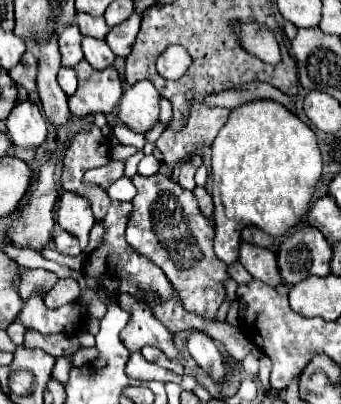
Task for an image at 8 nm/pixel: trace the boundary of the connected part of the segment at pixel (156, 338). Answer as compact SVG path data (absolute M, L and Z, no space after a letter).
M122 294L118 296L118 304L122 306L122 310L130 314L130 322L120 332L120 340L130 352L150 344L150 346L158 346L166 356L184 364L180 352L172 342L172 334L166 330L164 324L158 324L158 320L154 320L150 306L144 300L134 300L134 296Z

